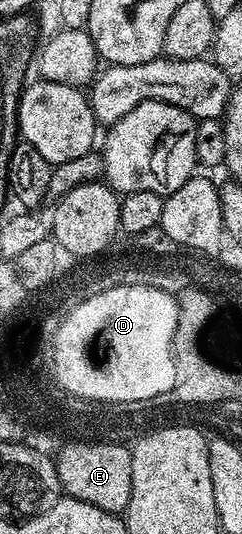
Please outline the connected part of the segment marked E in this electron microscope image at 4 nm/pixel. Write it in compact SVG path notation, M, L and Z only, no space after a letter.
M70 440L55 453L55 464L64 496L91 503L108 513L124 514L131 499L131 449L104 441Z

